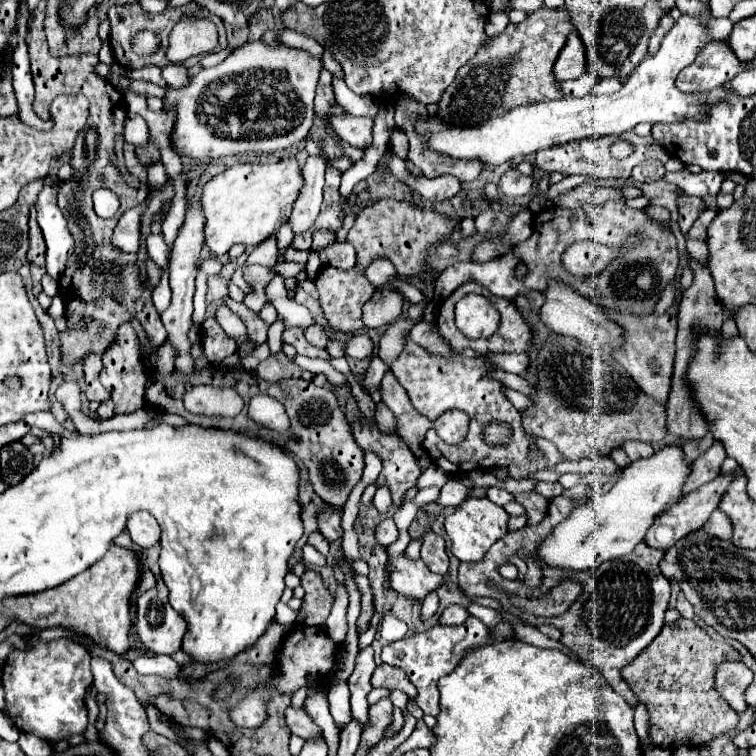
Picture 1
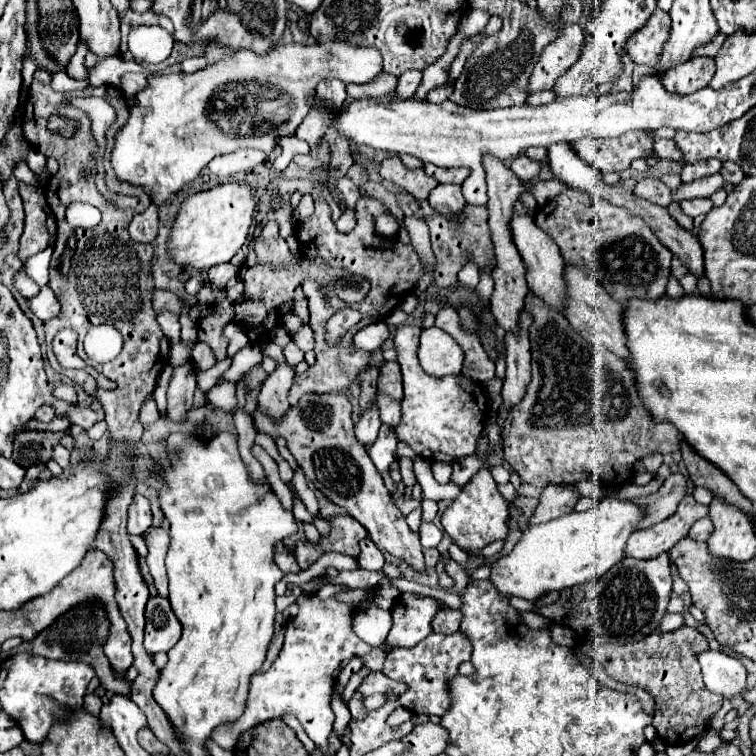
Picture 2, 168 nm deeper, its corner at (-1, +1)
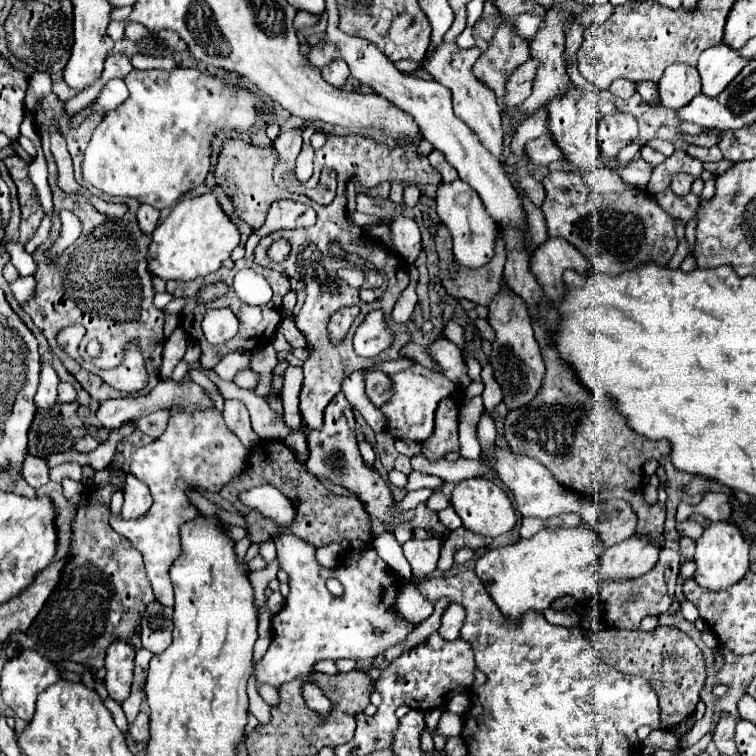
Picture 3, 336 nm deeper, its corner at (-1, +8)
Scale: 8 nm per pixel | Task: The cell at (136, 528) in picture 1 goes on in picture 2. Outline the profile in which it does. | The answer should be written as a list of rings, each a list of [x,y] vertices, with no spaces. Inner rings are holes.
[[[135,493],[133,495],[133,503],[129,505],[129,523],[127,523],[127,531],[131,535],[139,535],[143,537],[145,531],[151,527],[151,509],[149,509],[149,501]]]

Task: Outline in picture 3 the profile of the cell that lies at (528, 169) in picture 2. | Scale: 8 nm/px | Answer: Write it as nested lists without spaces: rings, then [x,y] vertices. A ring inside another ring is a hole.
[[[549,132],[539,136],[539,138],[535,138],[535,140],[531,140],[531,142],[527,142],[525,148],[527,148],[529,160],[539,164],[539,166],[547,166],[547,164],[559,160],[561,154],[563,154]]]

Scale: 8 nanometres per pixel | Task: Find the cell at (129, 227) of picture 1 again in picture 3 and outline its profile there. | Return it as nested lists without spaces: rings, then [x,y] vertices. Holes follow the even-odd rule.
[[[141,204],[139,212],[137,212],[137,220],[139,220],[139,228],[145,234],[151,234],[153,228],[159,224],[159,210],[155,210],[149,204]]]

